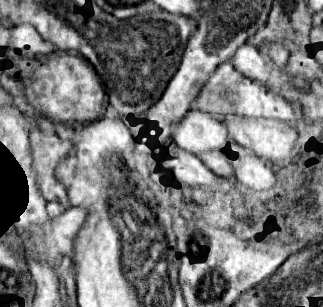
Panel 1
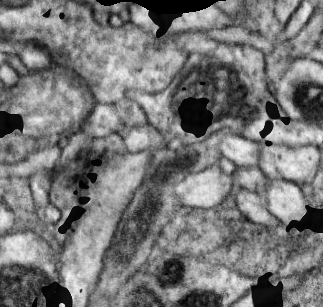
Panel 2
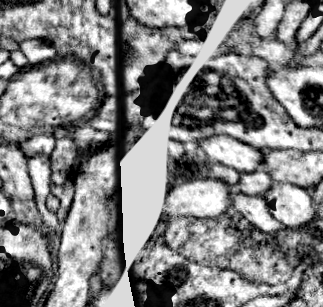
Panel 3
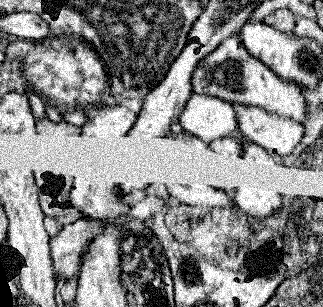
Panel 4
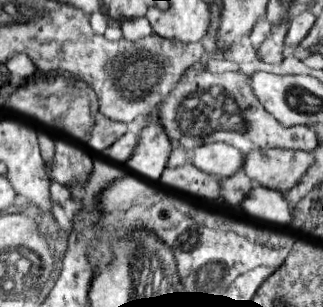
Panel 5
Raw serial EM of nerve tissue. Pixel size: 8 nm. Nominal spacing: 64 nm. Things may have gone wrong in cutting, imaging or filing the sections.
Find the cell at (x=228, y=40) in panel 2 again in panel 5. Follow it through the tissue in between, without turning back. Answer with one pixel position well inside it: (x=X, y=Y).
(x=131, y=78)

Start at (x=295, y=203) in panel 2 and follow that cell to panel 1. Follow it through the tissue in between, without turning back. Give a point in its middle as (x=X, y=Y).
(x=251, y=171)

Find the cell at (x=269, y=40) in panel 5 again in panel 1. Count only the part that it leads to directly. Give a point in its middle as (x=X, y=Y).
(x=275, y=52)

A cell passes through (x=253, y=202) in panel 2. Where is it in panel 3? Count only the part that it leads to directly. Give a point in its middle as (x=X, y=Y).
(x=255, y=209)

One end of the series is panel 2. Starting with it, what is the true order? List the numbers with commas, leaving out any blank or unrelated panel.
2, 3, 5, 4, 1

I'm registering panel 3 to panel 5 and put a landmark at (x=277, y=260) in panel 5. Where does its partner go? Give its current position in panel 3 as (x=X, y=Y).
(x=279, y=291)

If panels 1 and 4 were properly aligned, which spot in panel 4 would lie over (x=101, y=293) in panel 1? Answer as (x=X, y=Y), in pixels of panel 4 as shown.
(x=100, y=300)

